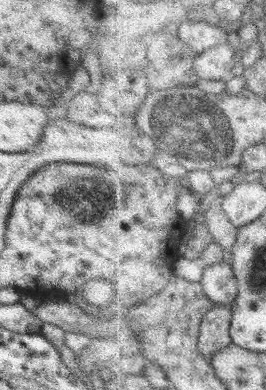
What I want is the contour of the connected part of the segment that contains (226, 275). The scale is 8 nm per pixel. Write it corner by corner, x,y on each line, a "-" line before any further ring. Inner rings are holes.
232,263
208,267
201,283
216,304
233,304
240,294
240,281

